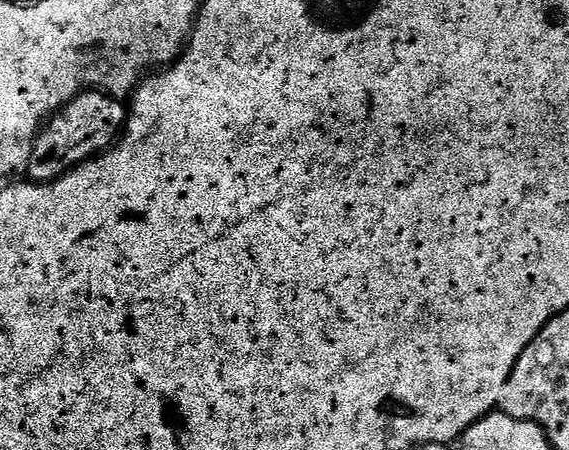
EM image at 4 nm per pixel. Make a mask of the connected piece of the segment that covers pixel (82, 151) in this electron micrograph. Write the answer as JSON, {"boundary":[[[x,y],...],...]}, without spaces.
{"boundary":[[[100,90],[80,92],[49,117],[33,144],[33,159],[27,169],[34,181],[48,182],[65,176],[84,160],[92,160],[117,143],[124,127],[127,108],[118,97]]]}

